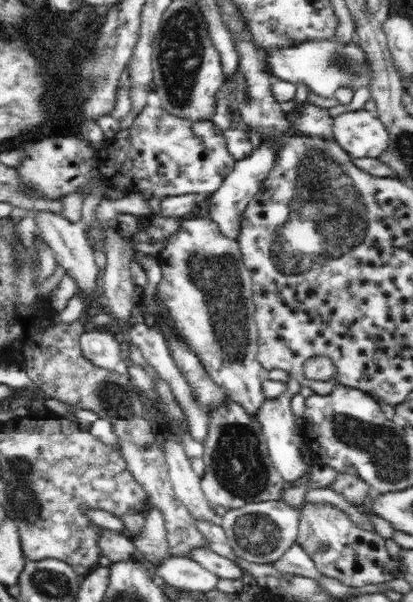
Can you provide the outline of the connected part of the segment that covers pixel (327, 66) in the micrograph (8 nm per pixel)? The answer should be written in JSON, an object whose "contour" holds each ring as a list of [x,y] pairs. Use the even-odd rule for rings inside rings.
{"contour":[[[354,38],[349,43],[341,45],[339,41],[331,39],[305,39],[299,43],[289,43],[287,47],[282,45],[263,48],[263,64],[265,72],[270,77],[283,81],[306,85],[315,95],[333,98],[337,89],[357,89],[370,85],[372,67],[368,61],[368,55]]]}

